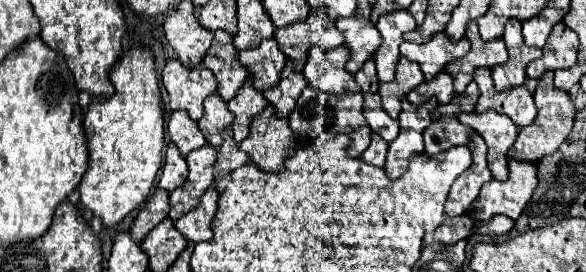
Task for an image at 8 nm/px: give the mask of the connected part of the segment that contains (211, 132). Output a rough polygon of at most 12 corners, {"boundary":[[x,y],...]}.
{"boundary":[[207,96],[199,128],[211,146],[221,146],[221,130],[233,122],[227,102]]}

